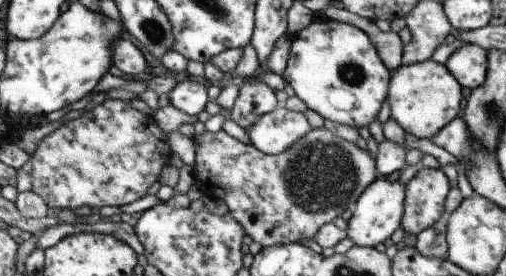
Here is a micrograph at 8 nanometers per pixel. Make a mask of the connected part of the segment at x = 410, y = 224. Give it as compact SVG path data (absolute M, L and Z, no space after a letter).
M421 167L404 185L401 229L405 233L416 235L431 227L442 217L449 190L448 180L439 168Z

